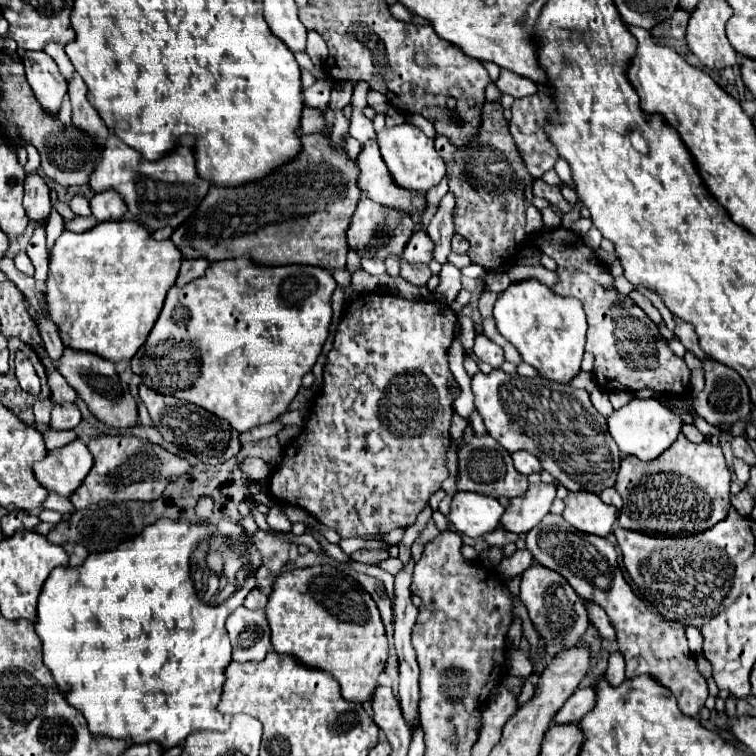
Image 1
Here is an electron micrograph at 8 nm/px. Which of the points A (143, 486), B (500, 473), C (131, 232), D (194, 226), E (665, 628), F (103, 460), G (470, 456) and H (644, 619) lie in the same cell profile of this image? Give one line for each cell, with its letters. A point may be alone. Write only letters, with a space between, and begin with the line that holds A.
A F
B G
C
D
E H

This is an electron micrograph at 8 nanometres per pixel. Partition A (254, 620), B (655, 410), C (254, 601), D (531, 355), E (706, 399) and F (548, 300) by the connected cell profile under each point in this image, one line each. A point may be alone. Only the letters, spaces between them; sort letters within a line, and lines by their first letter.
A
B
C
D F
E

